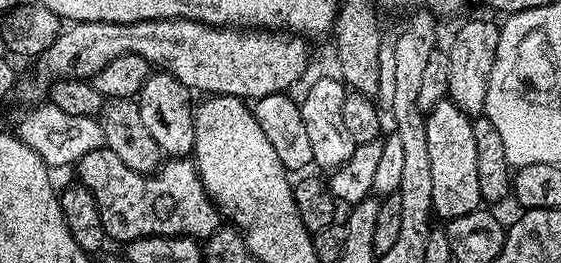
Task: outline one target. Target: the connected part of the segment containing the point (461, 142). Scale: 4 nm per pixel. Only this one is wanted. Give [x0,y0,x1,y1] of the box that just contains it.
[425,99,483,222]

